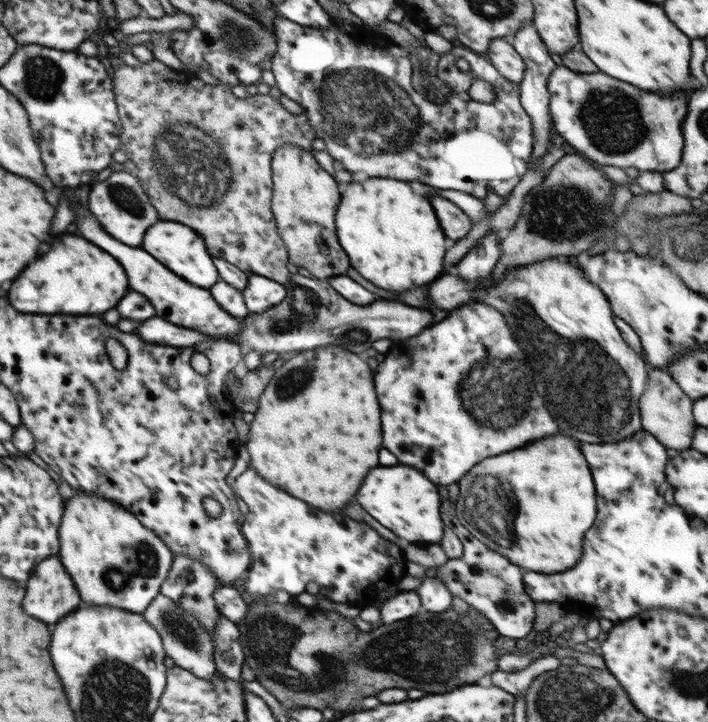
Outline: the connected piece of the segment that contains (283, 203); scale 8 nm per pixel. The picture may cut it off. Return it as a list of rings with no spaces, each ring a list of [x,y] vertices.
[[[294,143],[280,145],[271,159],[272,213],[278,233],[288,247],[290,262],[306,268],[318,279],[346,275],[350,264],[339,244],[335,214],[342,187],[314,158],[313,150]]]

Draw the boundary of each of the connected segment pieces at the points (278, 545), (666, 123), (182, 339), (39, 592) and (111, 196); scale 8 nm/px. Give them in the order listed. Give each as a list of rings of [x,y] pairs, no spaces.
[[[247,468],[238,476],[233,484],[234,492],[248,505],[249,512],[245,514],[241,531],[247,538],[250,550],[251,565],[244,580],[244,592],[258,601],[272,597],[278,590],[284,590],[292,599],[302,595],[310,582],[318,584],[320,595],[324,600],[334,603],[352,603],[363,609],[373,606],[376,597],[382,589],[390,585],[398,586],[406,576],[406,558],[398,545],[382,538],[364,522],[356,522],[350,516],[324,514],[302,500],[270,486],[256,470]]]
[[[564,65],[557,66],[548,77],[548,91],[550,117],[557,135],[560,135],[571,148],[582,152],[584,158],[590,159],[595,166],[614,166],[621,169],[632,167],[639,172],[664,174],[680,165],[684,148],[682,118],[686,117],[687,100],[692,92],[676,92],[674,96],[661,96],[656,92],[650,94],[632,88],[630,84],[624,84],[620,80],[614,80],[602,71],[574,72]]]
[[[156,315],[141,321],[133,332],[138,333],[144,340],[151,341],[152,344],[170,345],[178,349],[192,347],[202,343],[206,337],[212,337],[192,329],[176,326]]]
[[[59,555],[44,559],[40,572],[28,580],[28,600],[24,600],[24,608],[48,624],[58,622],[68,612],[72,614],[82,604],[79,590]]]
[[[115,171],[104,181],[94,182],[90,190],[88,208],[94,212],[104,230],[116,240],[128,246],[140,246],[146,230],[160,220],[156,207],[150,203],[150,197],[144,191],[140,179],[128,172]]]

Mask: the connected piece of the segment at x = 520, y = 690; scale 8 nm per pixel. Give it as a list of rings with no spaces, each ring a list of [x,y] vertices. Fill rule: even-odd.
[[[545,656],[534,659],[529,666],[522,670],[505,672],[500,669],[492,672],[492,684],[506,690],[516,698],[525,694],[532,681],[540,674],[554,670],[561,665],[560,659],[556,656]]]

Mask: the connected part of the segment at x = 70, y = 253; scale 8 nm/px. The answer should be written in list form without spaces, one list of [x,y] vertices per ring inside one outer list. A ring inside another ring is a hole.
[[[64,234],[52,242],[50,250],[40,260],[36,260],[36,264],[32,264],[32,268],[24,270],[24,276],[20,276],[20,280],[14,280],[14,284],[8,292],[8,298],[20,312],[25,313],[102,316],[107,310],[114,308],[126,292],[128,292],[126,272],[116,262],[116,258],[112,258],[108,252],[104,252],[102,248],[98,248],[96,244],[92,244],[80,236]]]

